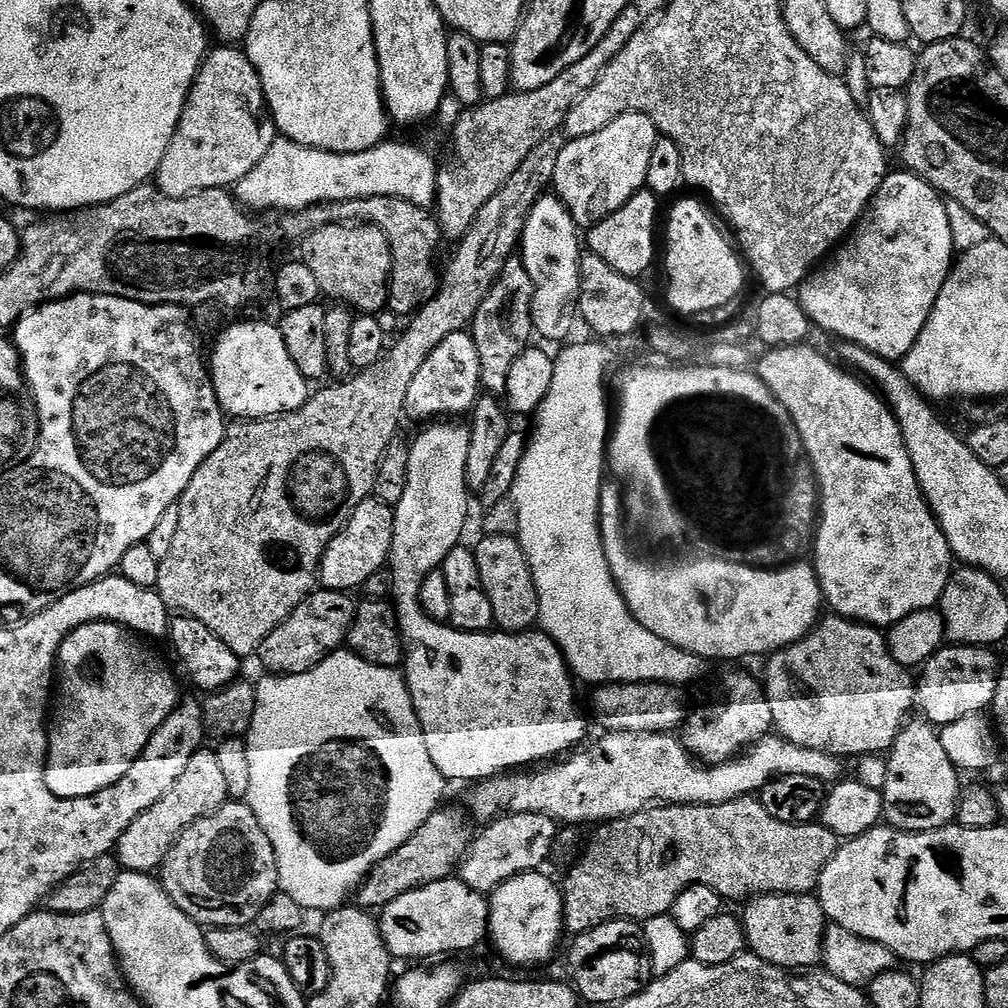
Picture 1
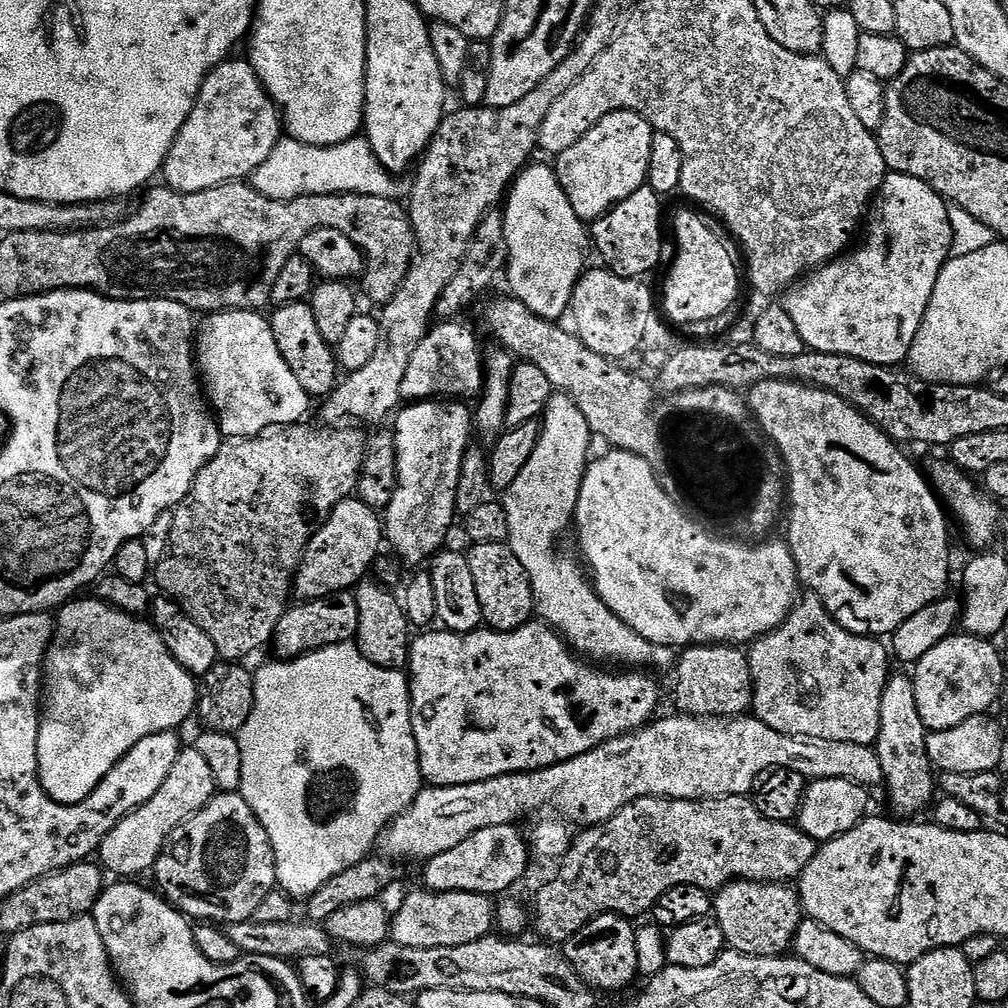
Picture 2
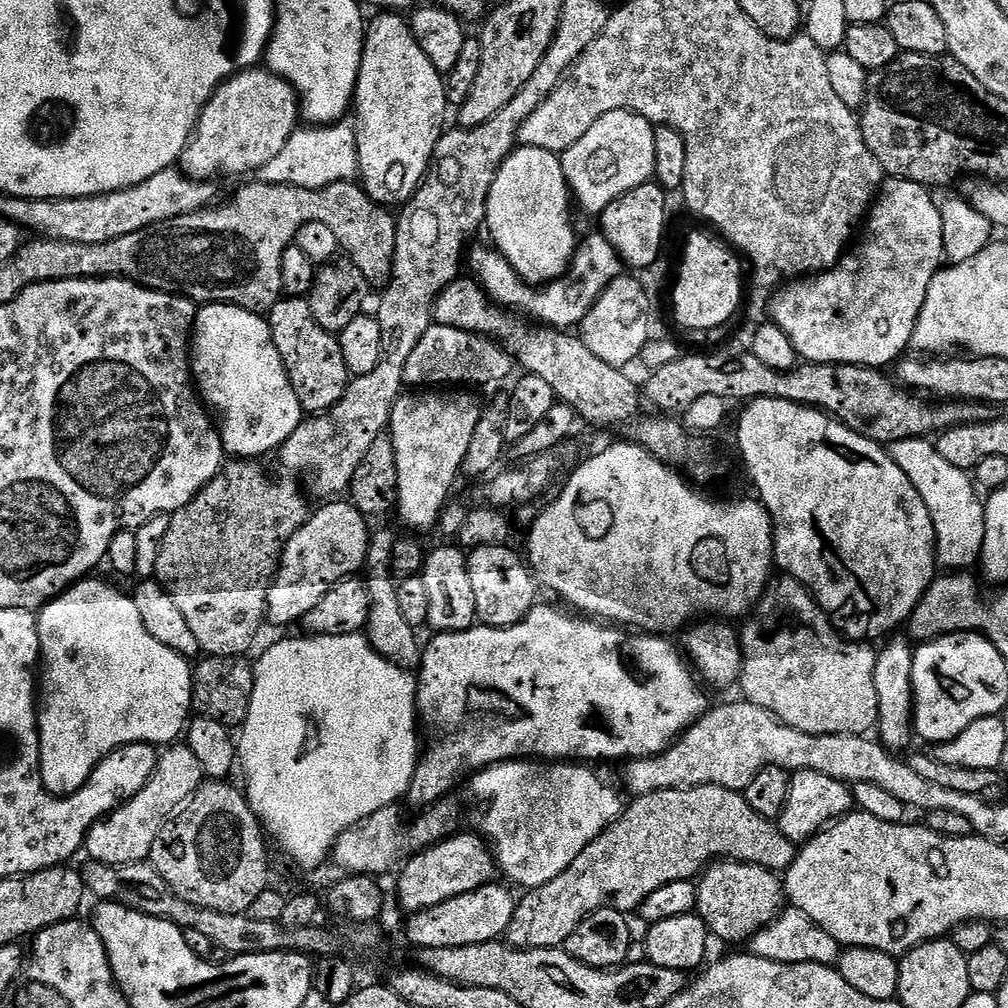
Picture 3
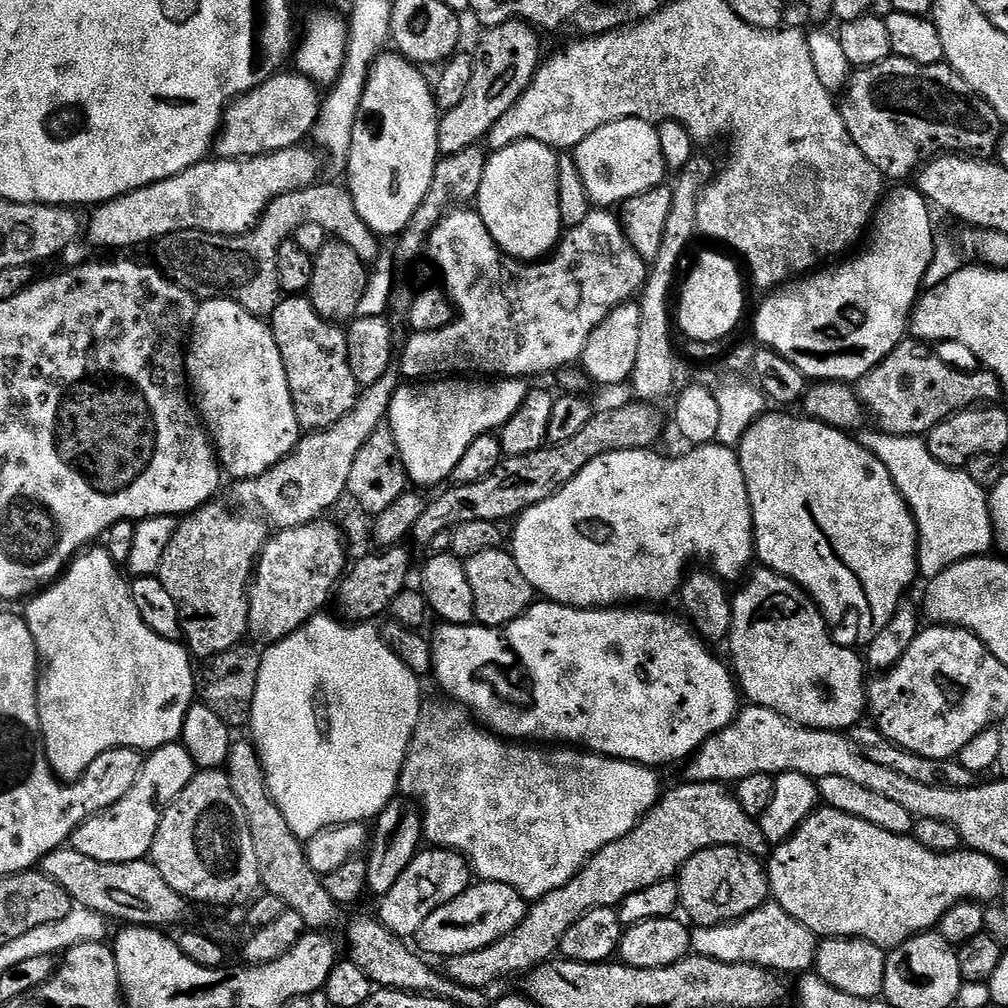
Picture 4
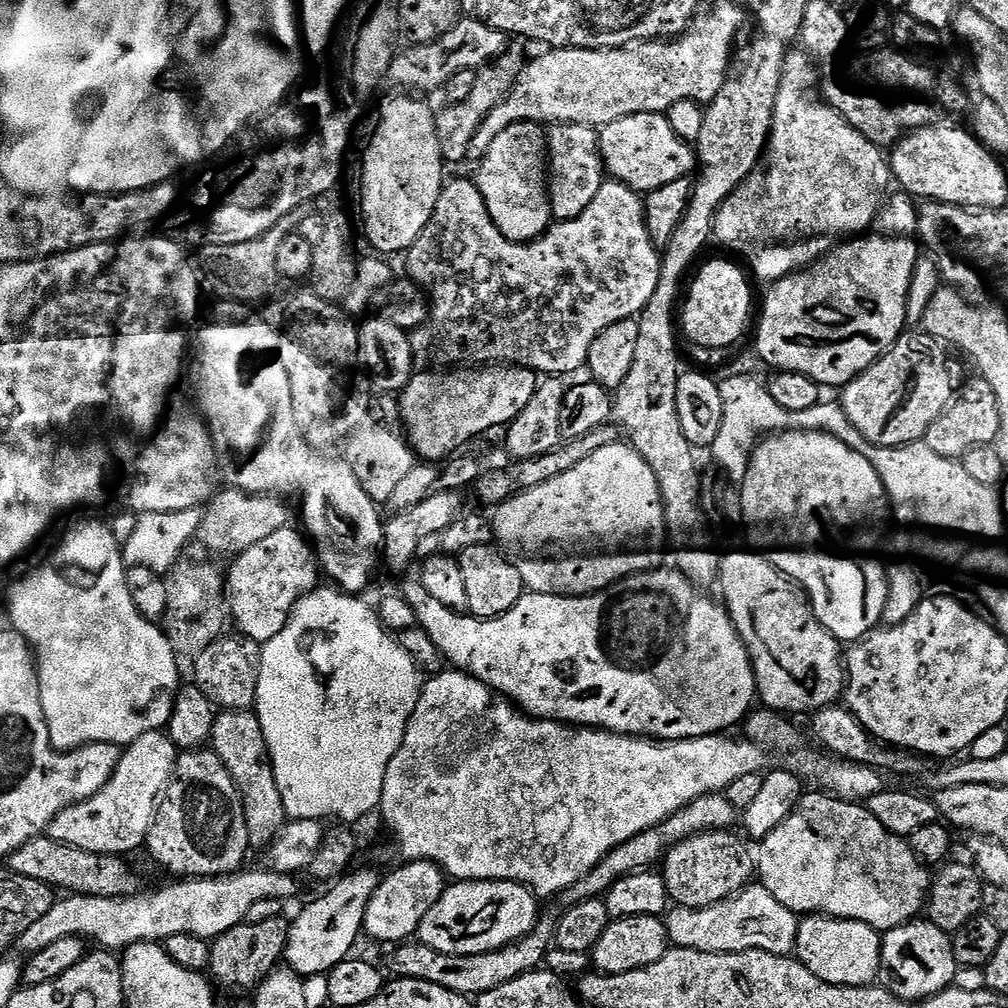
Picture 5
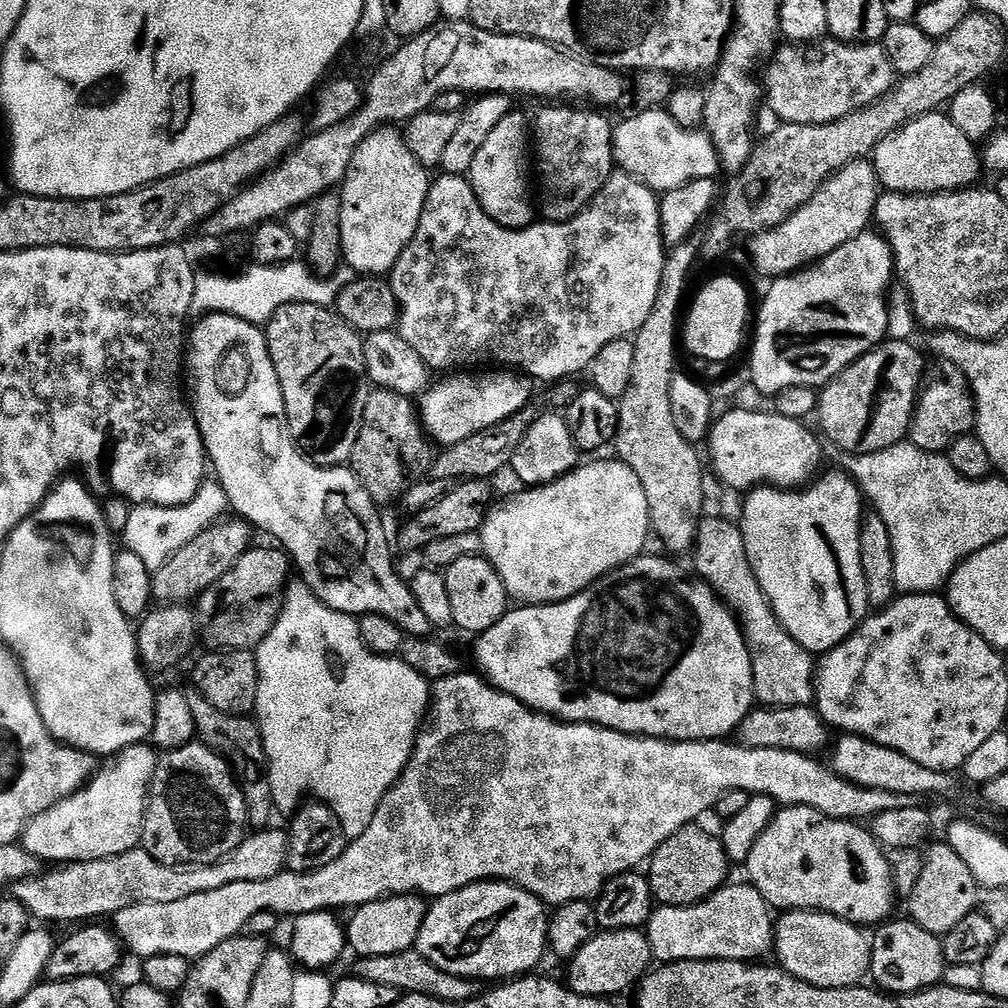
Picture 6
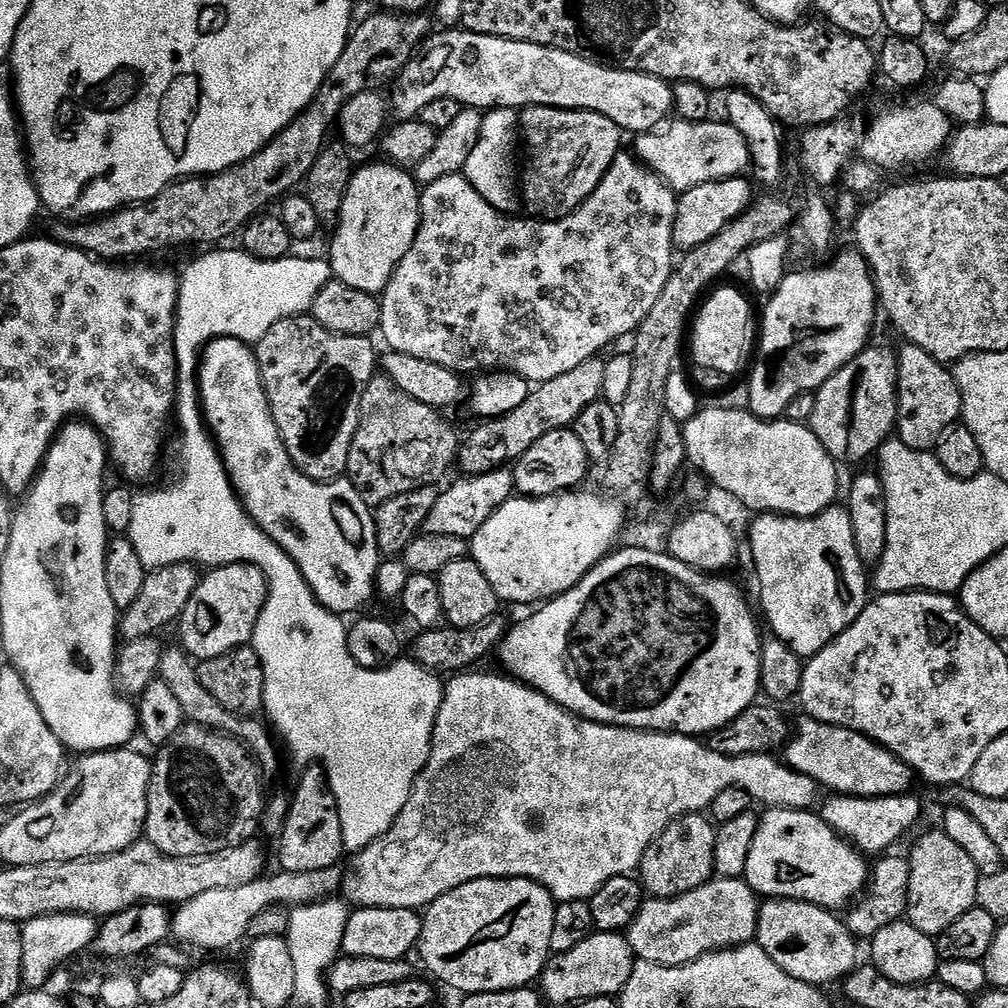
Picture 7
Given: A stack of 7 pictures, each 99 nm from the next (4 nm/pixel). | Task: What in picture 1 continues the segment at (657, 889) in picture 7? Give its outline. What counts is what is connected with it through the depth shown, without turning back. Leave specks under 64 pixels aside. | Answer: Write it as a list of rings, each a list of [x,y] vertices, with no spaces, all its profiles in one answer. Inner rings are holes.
[[[815,895],[757,896],[749,899],[743,908],[744,938],[751,955],[785,970],[812,970],[821,963],[826,917]]]

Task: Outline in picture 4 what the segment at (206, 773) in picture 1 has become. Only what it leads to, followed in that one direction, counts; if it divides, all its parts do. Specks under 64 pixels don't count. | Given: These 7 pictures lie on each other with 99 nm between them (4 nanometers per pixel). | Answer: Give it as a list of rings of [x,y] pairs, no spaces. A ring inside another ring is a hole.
[[[183,743],[151,749],[144,756],[138,780],[134,786],[130,786],[130,790],[126,790],[126,798],[82,822],[82,826],[76,828],[70,846],[78,850],[78,854],[86,854],[86,858],[94,858],[94,862],[103,864],[145,859],[151,853],[165,808],[174,802],[174,798],[178,798],[178,794],[182,794],[182,790],[186,790],[186,786],[190,786],[197,771],[196,763],[190,758]]]

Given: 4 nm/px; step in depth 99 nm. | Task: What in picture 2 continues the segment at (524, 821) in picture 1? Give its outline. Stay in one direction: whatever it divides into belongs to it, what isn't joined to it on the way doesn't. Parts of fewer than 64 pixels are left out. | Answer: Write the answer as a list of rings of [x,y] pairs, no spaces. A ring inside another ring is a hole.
[[[516,824],[506,826],[490,826],[486,830],[478,830],[466,842],[454,846],[454,850],[446,850],[434,859],[427,861],[424,868],[423,887],[429,892],[473,892],[479,896],[496,898],[499,892],[508,892],[528,872],[528,856],[530,857],[530,844],[519,832]]]

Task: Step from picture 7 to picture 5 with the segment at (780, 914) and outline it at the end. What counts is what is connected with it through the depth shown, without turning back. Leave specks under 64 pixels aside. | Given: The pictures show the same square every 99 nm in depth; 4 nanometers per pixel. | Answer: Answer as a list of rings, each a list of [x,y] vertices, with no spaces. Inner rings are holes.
[[[809,915],[799,921],[796,930],[795,959],[810,970],[814,978],[834,986],[867,988],[877,983],[880,974],[881,933],[853,920],[833,920]]]

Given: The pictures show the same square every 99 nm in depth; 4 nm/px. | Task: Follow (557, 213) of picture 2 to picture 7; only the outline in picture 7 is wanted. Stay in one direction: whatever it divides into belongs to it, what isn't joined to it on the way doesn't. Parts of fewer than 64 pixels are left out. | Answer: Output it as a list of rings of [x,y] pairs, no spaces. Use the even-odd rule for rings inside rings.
[[[494,108],[484,116],[482,134],[466,158],[462,175],[494,206],[494,210],[505,214],[516,214],[521,211],[522,197],[518,183],[518,160],[516,164],[516,144],[518,148],[518,129],[520,112],[515,108]]]

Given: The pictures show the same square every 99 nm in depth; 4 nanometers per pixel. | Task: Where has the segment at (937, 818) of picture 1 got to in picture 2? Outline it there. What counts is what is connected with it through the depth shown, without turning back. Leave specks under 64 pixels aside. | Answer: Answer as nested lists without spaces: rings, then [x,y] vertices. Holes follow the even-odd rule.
[[[889,675],[888,685],[880,695],[880,733],[874,745],[880,760],[883,787],[888,788],[888,800],[897,817],[920,818],[933,807],[938,796],[938,776],[927,752],[929,729],[918,714],[916,685],[913,677]]]

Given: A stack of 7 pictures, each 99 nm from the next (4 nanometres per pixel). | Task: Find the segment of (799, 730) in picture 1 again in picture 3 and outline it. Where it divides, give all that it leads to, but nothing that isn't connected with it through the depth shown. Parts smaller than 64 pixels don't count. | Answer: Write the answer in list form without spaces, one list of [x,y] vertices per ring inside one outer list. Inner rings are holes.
[[[787,574],[779,578],[781,580],[777,579],[764,593],[763,603],[755,615],[743,621],[744,628],[742,624],[740,645],[744,651],[744,669],[738,688],[744,691],[743,699],[765,708],[786,726],[806,734],[862,736],[871,733],[878,718],[878,690],[874,686],[877,649],[871,643],[857,642],[837,634],[813,593]]]

